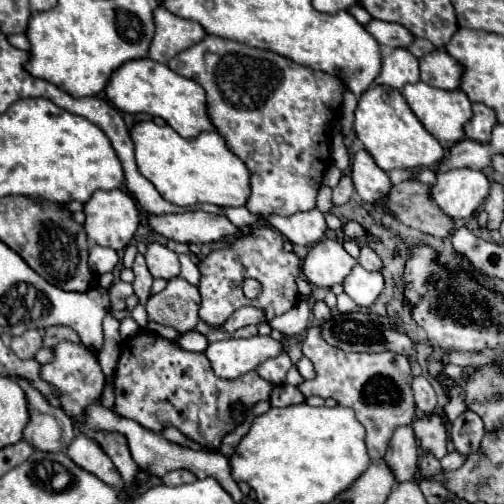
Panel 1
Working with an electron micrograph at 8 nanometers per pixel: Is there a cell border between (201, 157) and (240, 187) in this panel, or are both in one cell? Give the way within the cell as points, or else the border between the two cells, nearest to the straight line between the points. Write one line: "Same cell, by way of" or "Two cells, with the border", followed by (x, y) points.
Same cell, by way of (221, 178)

